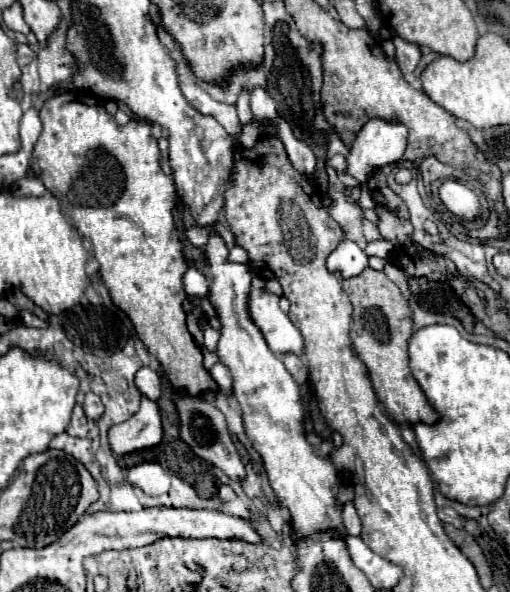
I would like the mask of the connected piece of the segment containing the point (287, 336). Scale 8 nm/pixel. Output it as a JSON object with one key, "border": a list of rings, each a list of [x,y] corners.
{"border":[[[252,276],[252,290],[248,294],[248,314],[260,328],[266,344],[274,354],[294,352],[300,354],[304,348],[298,328],[290,322],[288,314],[280,310],[280,296],[266,290],[266,280]]]}

